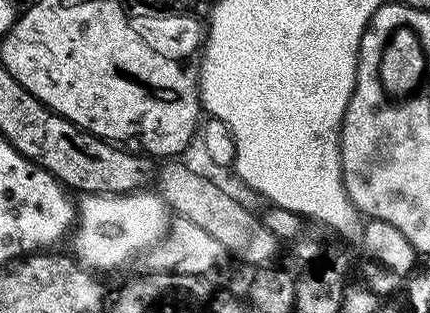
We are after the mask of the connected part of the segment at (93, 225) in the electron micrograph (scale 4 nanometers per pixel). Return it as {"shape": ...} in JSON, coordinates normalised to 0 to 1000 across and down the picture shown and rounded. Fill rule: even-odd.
{"shape":[[[342,613],[191,620],[179,642],[179,728],[163,760],[163,805],[205,859],[233,866],[272,856],[277,808],[333,815],[379,770],[391,754],[393,671],[367,613]]]}

